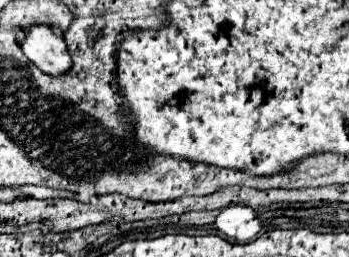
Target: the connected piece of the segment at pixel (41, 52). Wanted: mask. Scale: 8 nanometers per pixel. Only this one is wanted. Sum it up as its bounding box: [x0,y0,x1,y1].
[21,25,71,75]

